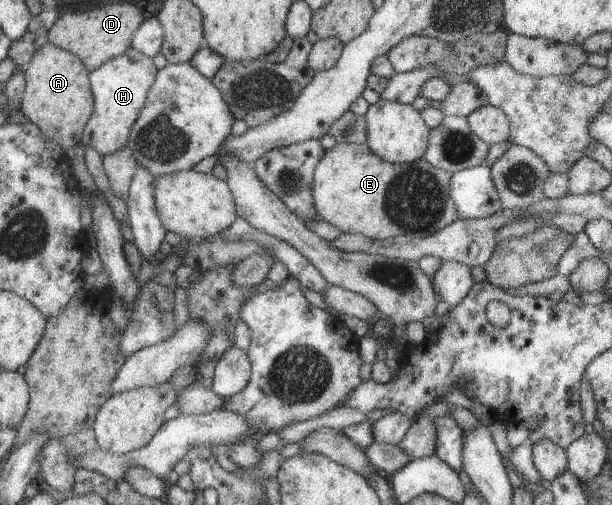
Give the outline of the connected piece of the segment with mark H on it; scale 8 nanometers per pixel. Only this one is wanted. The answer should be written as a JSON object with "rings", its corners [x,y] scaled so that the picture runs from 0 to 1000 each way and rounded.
{"rings":[[[217,93],[147,141],[145,160],[154,196],[152,228],[139,248],[131,287],[158,295],[168,309],[208,293],[214,257],[230,228],[230,216],[237,212],[240,184],[250,172],[255,152],[257,135],[250,115]]]}

